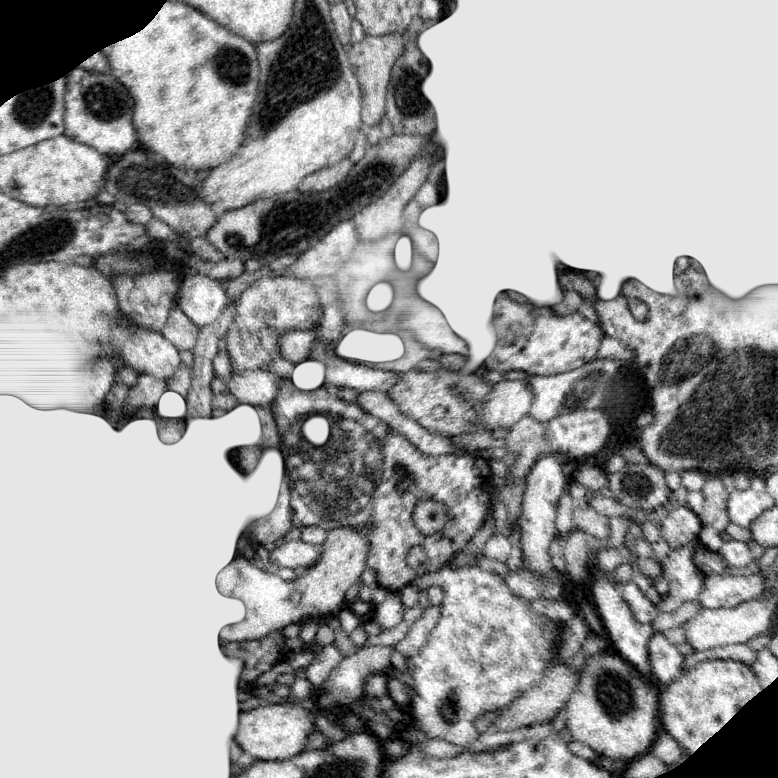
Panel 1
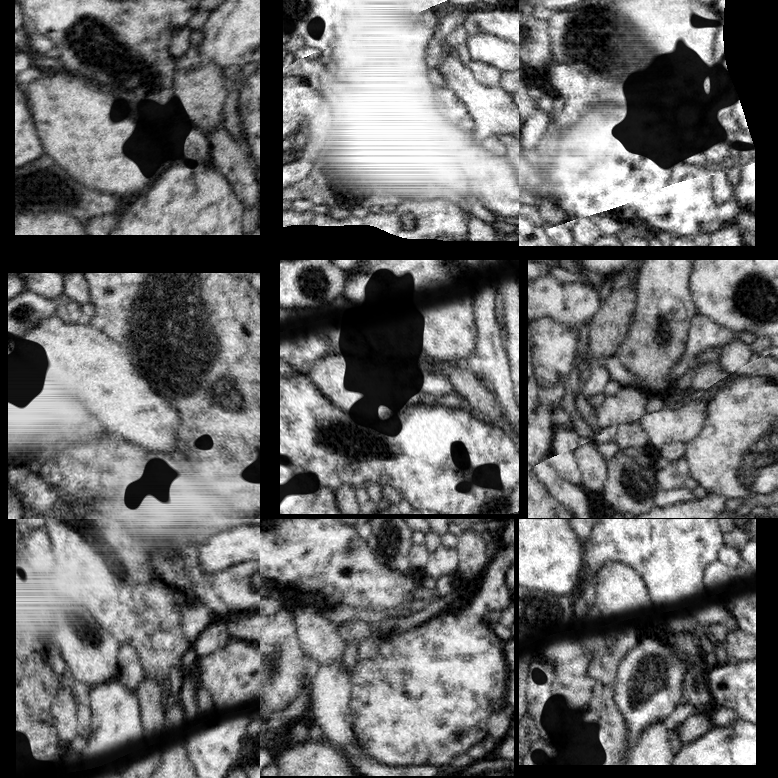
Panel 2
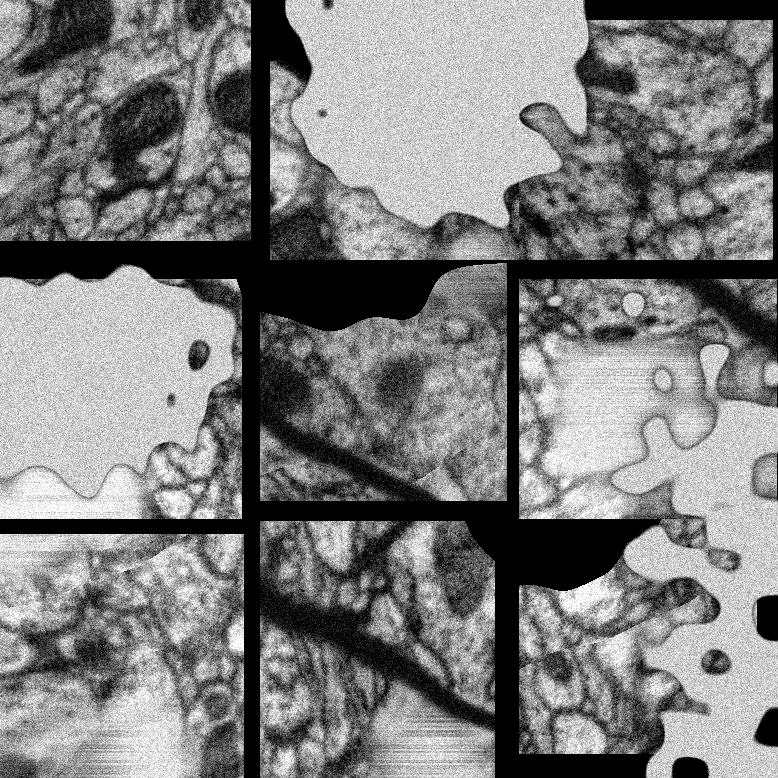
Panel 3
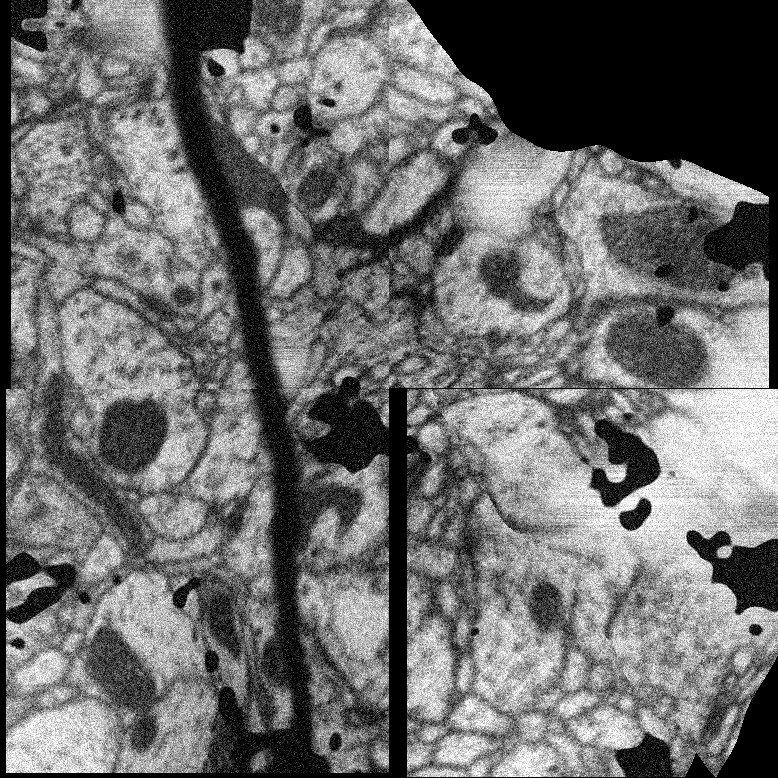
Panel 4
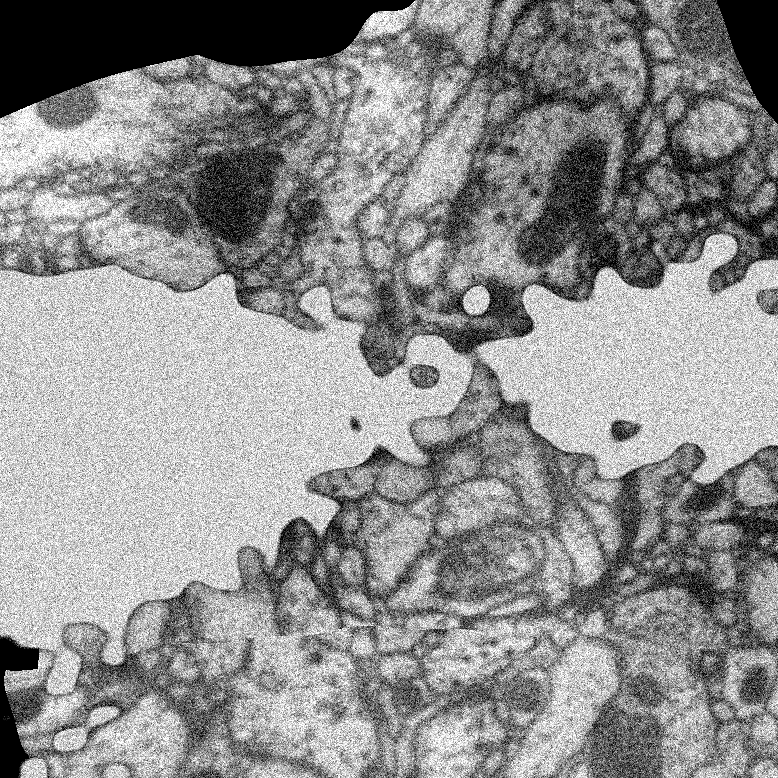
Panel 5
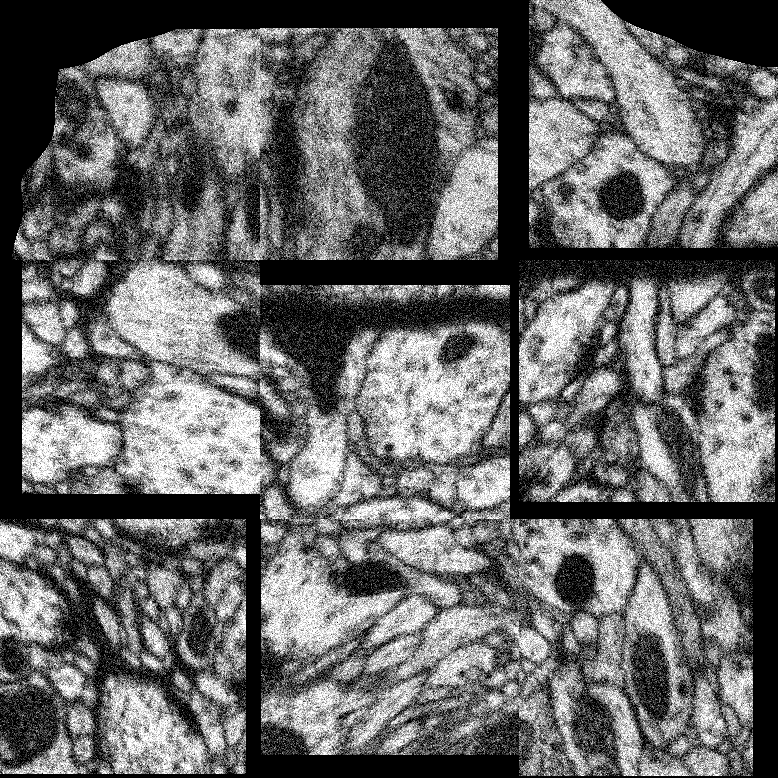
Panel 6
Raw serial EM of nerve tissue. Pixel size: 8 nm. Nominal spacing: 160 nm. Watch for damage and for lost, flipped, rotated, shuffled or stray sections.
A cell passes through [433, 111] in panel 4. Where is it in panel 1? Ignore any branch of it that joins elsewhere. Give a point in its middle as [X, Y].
[720, 591]

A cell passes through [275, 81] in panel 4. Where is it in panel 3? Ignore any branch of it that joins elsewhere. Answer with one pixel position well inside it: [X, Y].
[163, 470]

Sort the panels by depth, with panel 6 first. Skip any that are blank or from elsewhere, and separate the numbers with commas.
6, 2, 5, 3, 1, 4

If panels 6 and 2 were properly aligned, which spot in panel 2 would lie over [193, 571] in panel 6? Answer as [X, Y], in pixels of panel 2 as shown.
[612, 241]

